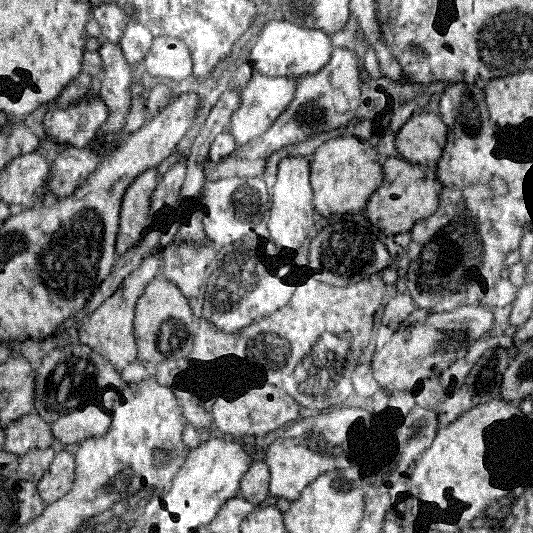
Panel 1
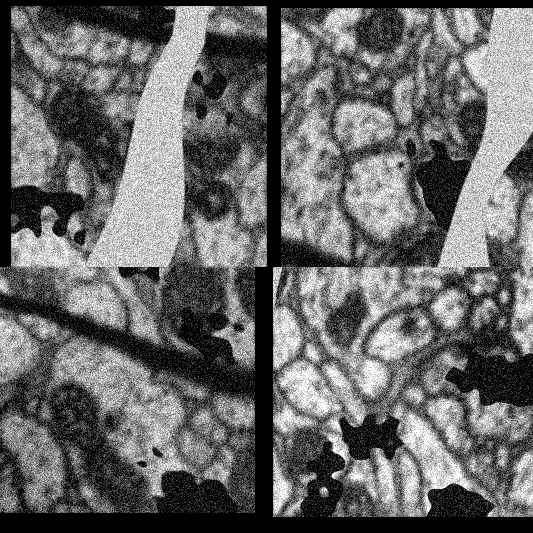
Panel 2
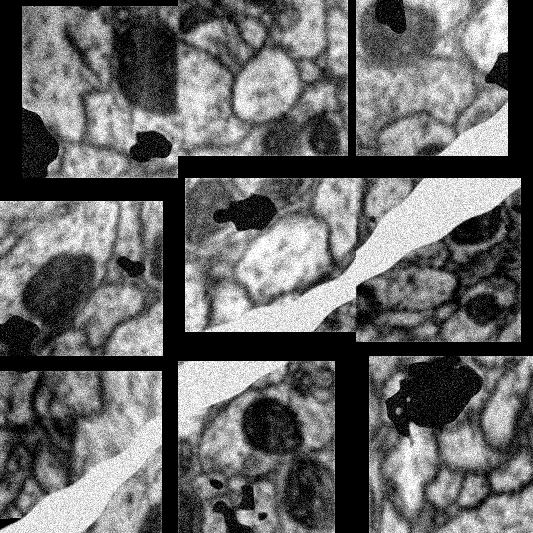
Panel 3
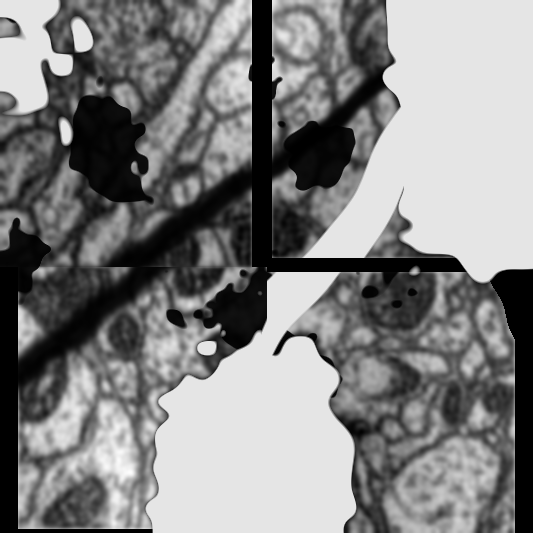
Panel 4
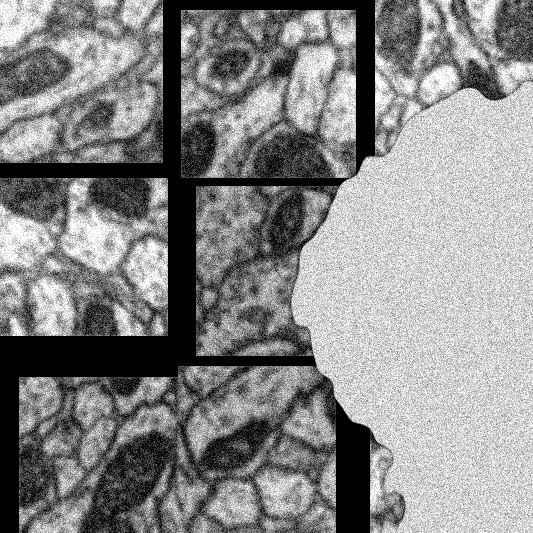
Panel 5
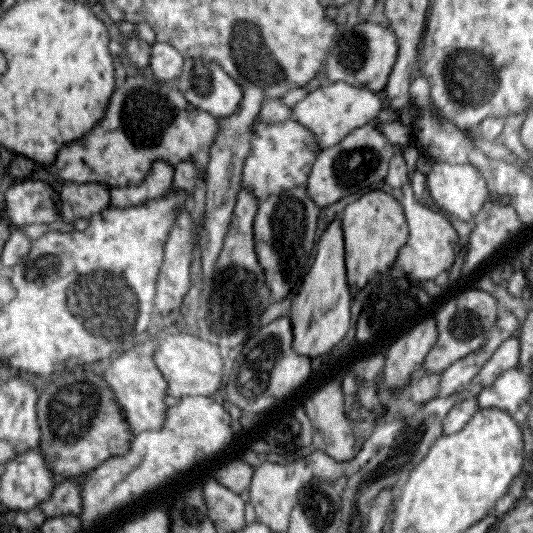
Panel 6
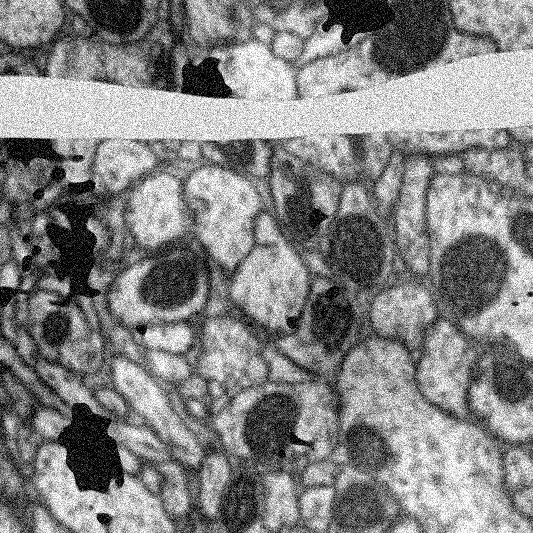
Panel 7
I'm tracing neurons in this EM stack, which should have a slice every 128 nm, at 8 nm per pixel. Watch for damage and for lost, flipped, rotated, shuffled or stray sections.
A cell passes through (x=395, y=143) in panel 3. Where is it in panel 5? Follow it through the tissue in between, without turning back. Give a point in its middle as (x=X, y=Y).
(x=442, y=89)

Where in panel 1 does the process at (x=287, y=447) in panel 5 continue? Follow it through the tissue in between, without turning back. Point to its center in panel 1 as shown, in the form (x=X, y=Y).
(x=254, y=485)

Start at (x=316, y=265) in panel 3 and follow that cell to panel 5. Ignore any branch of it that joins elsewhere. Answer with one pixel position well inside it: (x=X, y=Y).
(x=312, y=69)

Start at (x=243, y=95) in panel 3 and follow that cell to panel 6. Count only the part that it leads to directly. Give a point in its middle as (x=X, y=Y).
(x=337, y=110)

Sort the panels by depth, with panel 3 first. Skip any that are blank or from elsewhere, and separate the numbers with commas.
3, 7, 6, 2, 1, 4, 5

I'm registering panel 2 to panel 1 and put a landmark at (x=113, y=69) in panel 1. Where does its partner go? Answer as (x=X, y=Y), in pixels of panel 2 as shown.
(x=477, y=336)

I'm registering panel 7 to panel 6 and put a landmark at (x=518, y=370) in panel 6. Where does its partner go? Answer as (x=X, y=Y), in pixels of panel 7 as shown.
(x=16, y=387)

